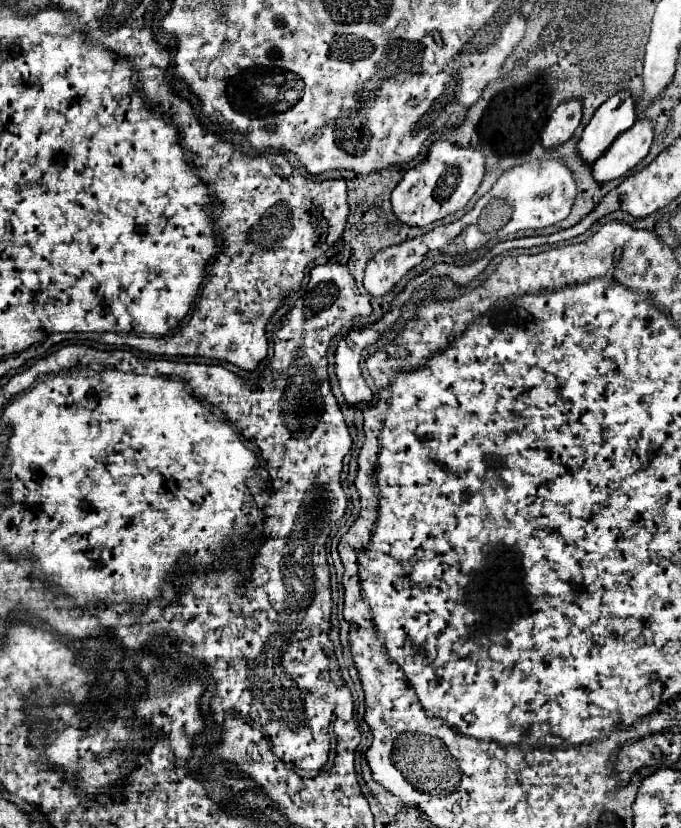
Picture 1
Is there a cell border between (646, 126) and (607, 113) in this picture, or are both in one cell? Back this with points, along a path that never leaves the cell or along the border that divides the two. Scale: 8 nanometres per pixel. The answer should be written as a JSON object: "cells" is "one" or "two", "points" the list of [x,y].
{"cells":"two","points":[[590,167],[597,160],[600,160],[600,157],[604,156],[604,153],[612,146],[618,135],[634,126],[637,119]]}

